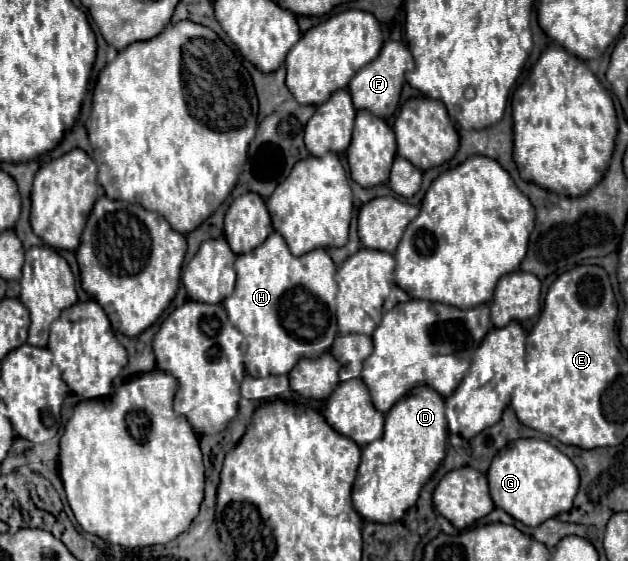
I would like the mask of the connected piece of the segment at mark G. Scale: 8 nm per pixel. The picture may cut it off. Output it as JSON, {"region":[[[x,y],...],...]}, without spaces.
{"region":[[[518,438],[510,442],[488,468],[490,498],[496,508],[502,508],[512,518],[526,526],[538,526],[548,518],[558,516],[572,508],[580,478],[572,460],[550,442],[538,438]]]}

